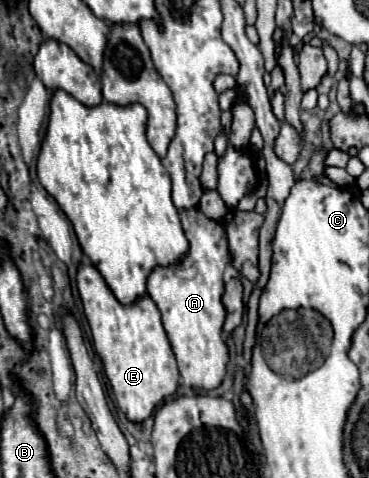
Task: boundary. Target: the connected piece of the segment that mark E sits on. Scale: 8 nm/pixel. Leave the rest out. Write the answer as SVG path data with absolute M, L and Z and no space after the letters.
M89 263L79 267L77 287L87 321L91 325L93 345L103 361L117 407L129 421L141 423L151 417L153 409L179 387L179 371L167 333L161 325L161 313L149 295L141 297L129 307L121 305L103 281L101 273Z

